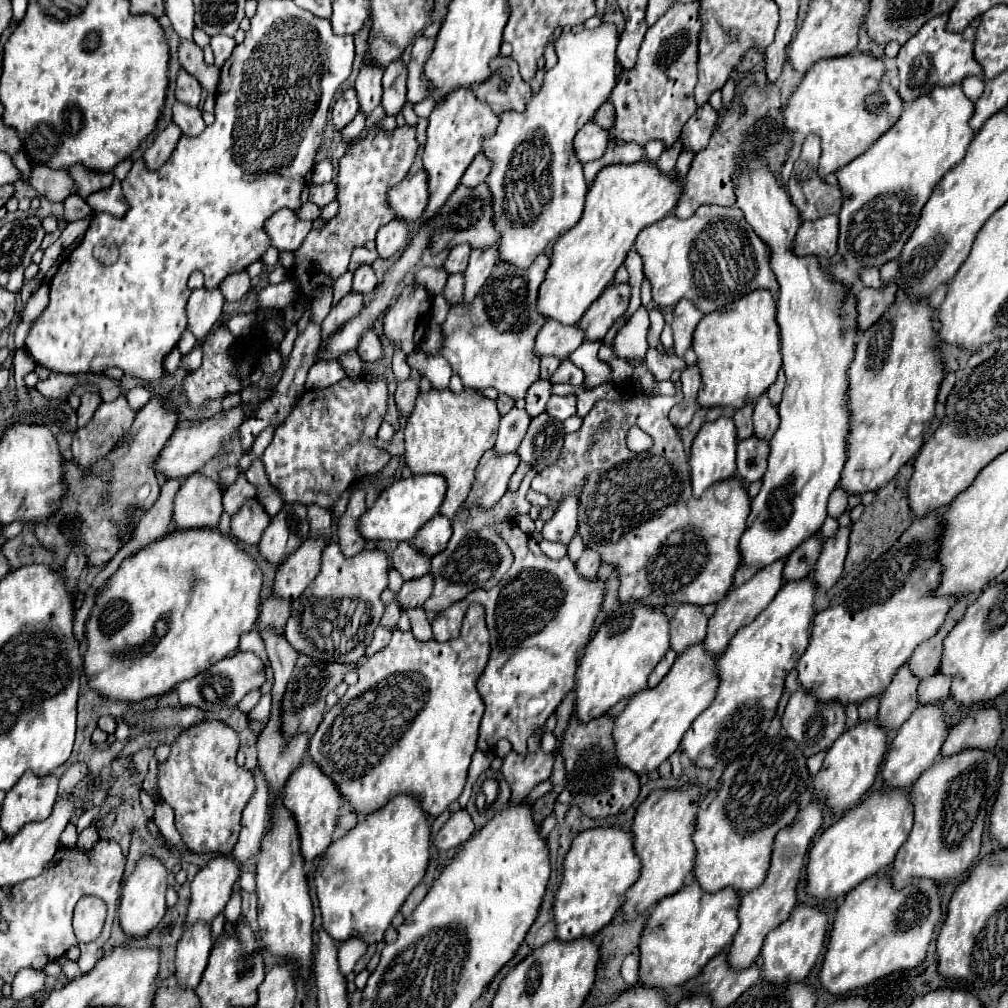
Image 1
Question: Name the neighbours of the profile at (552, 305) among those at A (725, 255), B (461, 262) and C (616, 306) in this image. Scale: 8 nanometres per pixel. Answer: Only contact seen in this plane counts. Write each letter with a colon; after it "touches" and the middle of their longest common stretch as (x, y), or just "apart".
A: touches (647, 226)
B: apart
C: touches (593, 301)

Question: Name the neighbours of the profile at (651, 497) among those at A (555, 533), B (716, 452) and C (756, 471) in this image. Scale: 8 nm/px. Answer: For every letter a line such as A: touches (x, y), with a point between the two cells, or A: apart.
A: touches (577, 509)
B: touches (713, 485)
C: touches (741, 480)

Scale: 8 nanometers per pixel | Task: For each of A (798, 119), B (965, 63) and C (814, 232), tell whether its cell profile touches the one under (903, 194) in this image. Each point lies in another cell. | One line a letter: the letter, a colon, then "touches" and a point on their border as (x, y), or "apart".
A: touches (875, 141)
B: touches (930, 91)
C: touches (838, 232)

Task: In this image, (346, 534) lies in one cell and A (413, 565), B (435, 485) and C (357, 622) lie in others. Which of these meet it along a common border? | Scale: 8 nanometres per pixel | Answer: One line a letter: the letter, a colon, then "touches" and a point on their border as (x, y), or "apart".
A: apart
B: touches (357, 524)
C: touches (344, 554)

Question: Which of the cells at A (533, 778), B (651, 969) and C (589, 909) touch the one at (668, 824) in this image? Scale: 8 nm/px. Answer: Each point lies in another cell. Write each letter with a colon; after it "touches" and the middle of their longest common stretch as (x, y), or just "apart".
A: apart
B: touches (669, 895)
C: touches (638, 872)

